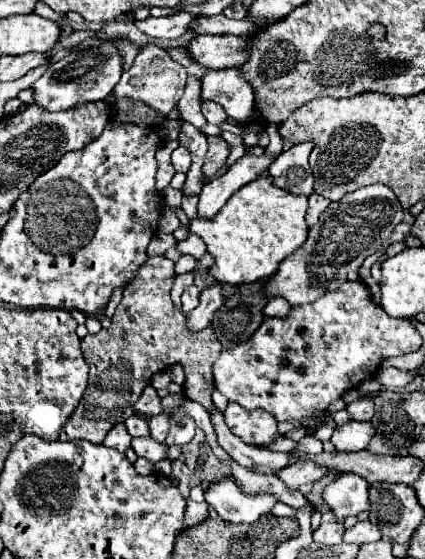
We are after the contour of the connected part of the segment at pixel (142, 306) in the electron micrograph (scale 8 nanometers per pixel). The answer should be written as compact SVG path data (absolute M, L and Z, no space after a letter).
M164 255L150 257L138 271L136 279L124 289L122 301L112 317L112 325L82 339L82 353L90 367L90 381L80 405L62 427L60 441L86 439L100 445L116 423L124 423L134 415L136 397L140 397L152 375L174 363L180 363L186 371L186 397L206 409L212 407L212 365L216 363L222 347L212 327L194 335L188 333L186 315L178 311L170 299L174 277L176 273L170 259Z

